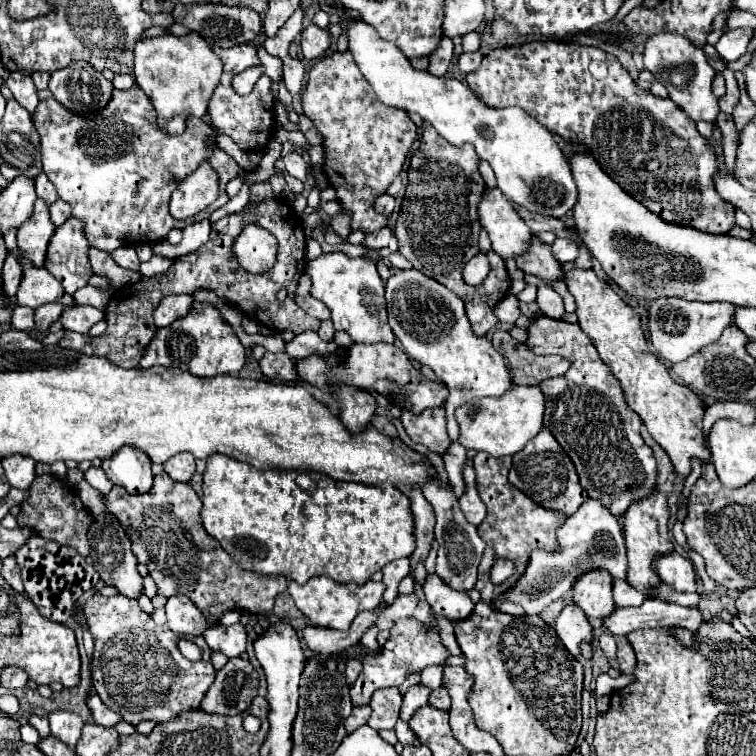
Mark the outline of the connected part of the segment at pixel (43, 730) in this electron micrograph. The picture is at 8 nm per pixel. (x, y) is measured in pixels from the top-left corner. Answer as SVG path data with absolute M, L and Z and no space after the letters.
M32 714L32 716L28 718L28 724L30 724L30 726L34 726L34 728L40 732L40 738L46 738L46 736L50 734L48 718L44 718L44 716L36 716L36 714Z

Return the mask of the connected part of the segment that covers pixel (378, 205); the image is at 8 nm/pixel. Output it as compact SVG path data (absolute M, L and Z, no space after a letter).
M382 194L376 202L374 202L374 208L380 212L380 214L392 214L394 210L394 198L390 194Z

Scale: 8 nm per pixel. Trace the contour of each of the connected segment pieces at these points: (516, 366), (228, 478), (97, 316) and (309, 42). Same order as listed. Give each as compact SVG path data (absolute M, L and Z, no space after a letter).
M494 332L492 344L510 362L510 372L514 384L518 386L538 386L546 378L566 374L566 370L570 368L566 358L536 356L534 352L526 350L522 342L512 340L506 332Z
M212 454L206 462L202 484L202 524L242 570L258 572L262 576L280 574L298 584L306 584L306 580L314 576L328 576L338 584L364 584L388 562L414 552L410 500L396 486L382 484L380 488L356 482L334 482L324 474L312 474L312 486L302 490L294 482L294 472L260 472L246 462L224 454Z
M66 306L60 316L62 326L78 334L88 334L88 330L100 320L104 320L104 312L92 306Z
M310 24L302 30L302 40L300 40L300 48L306 60L316 60L320 56L324 56L330 48L330 34L324 28L318 28L316 24Z

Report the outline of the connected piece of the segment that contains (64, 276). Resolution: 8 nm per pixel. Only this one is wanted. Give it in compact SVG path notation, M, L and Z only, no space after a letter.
M68 218L64 222L64 226L56 228L54 238L50 242L50 250L46 256L46 270L50 274L54 274L56 280L60 280L60 284L64 286L64 290L68 294L74 294L76 290L84 288L92 276L92 268L90 268L90 260L88 260L88 250L90 250L90 242L86 240L84 234L84 222L80 218Z

